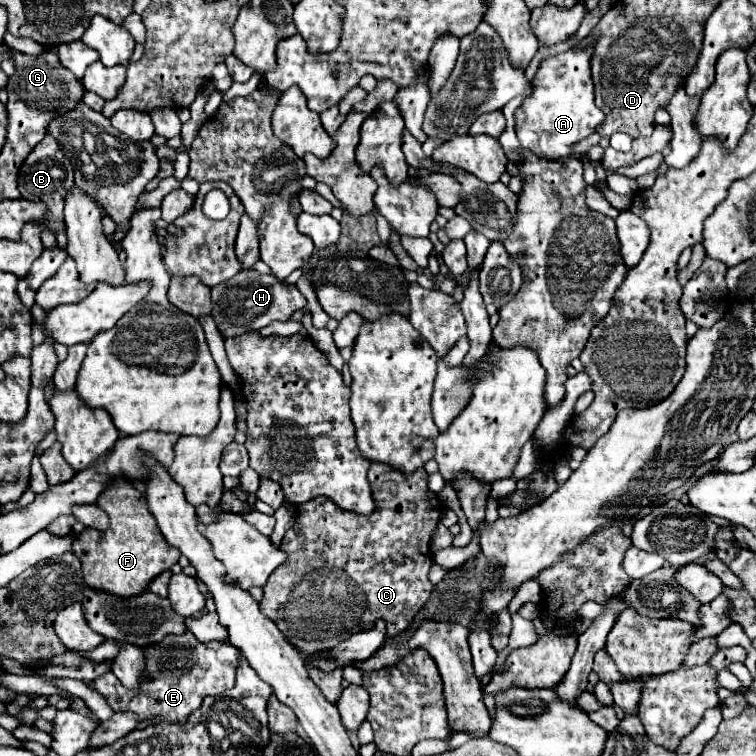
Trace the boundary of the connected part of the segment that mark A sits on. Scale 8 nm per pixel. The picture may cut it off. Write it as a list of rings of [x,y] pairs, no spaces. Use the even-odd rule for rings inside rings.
[[[591,49],[565,51],[541,61],[535,75],[533,95],[523,99],[521,107],[515,111],[515,131],[521,147],[543,159],[561,159],[571,155],[573,145],[597,129],[597,125],[603,121],[603,113],[593,101],[589,59]]]

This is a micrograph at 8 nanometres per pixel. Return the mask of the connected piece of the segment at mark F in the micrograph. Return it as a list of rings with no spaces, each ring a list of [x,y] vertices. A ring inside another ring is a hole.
[[[121,477],[103,491],[97,505],[109,515],[109,529],[85,529],[79,533],[73,545],[73,553],[83,565],[85,585],[117,597],[135,597],[137,593],[145,593],[147,585],[159,573],[171,569],[177,563],[181,557],[179,549],[171,547],[161,535],[153,513],[147,509],[147,499],[143,493]]]

